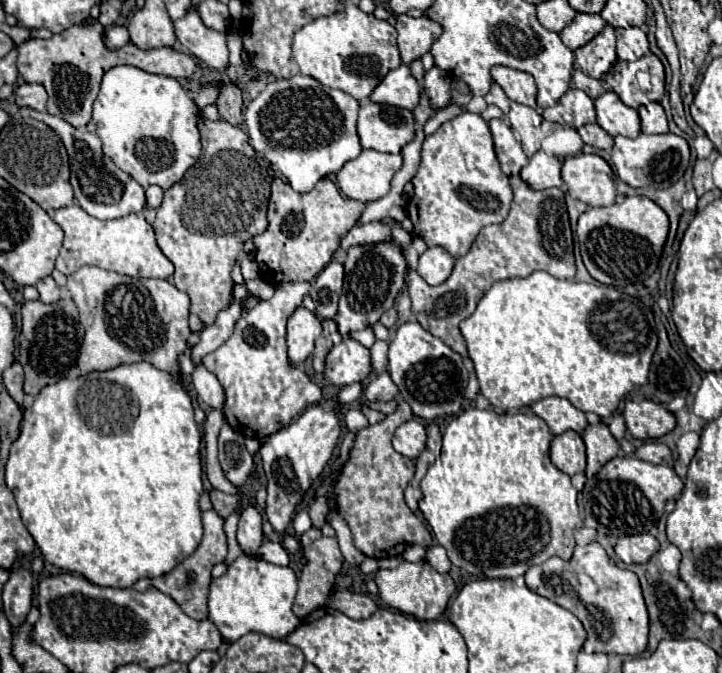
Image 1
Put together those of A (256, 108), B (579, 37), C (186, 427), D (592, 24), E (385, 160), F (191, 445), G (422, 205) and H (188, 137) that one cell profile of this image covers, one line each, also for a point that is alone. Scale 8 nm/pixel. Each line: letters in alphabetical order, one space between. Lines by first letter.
A
B D
C F
E
G
H

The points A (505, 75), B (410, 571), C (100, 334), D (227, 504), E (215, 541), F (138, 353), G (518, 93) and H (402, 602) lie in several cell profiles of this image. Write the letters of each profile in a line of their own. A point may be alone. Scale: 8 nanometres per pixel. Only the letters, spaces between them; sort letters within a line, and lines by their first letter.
A G
B H
C F
D
E

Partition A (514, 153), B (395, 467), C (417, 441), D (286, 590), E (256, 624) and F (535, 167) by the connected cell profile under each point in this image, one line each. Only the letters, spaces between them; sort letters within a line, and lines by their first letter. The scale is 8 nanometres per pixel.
A
B
C
D E
F

